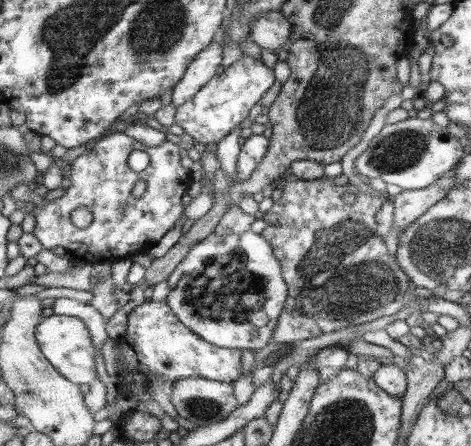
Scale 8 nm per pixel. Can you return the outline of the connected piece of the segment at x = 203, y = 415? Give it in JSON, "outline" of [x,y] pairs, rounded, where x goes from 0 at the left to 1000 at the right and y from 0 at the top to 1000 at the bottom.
{"outline":[[[391,845],[355,874],[380,930],[412,955],[471,944],[507,910],[495,861],[476,859],[469,848]]]}

